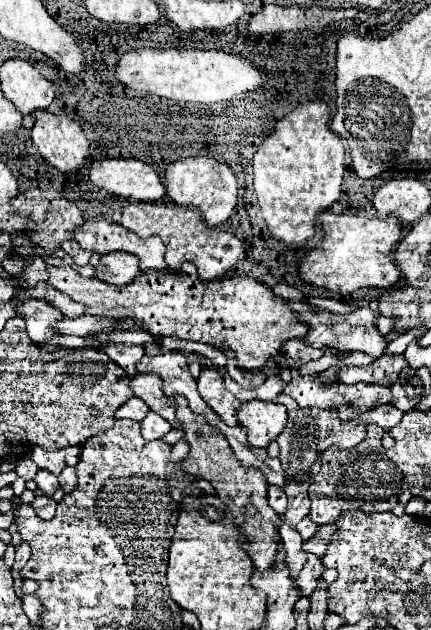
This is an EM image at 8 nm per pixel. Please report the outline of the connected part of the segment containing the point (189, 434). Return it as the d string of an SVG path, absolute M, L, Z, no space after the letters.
M176 395L173 400L176 405L176 417L184 425L184 433L186 433L184 439L190 443L190 453L182 463L182 469L194 477L202 477L210 481L212 487L216 489L216 495L220 497L222 503L228 505L232 515L234 517L238 513L242 515L242 531L248 533L248 545L244 547L248 549L256 569L258 571L272 569L276 565L274 559L280 541L278 529L282 525L282 515L276 515L276 511L272 511L272 507L268 505L268 497L266 497L268 481L264 479L264 475L260 475L260 471L248 469L236 459L232 447L228 447L228 441L220 435L220 431L216 431L216 427L210 427L204 415L196 415L188 407L188 401L183 395Z

